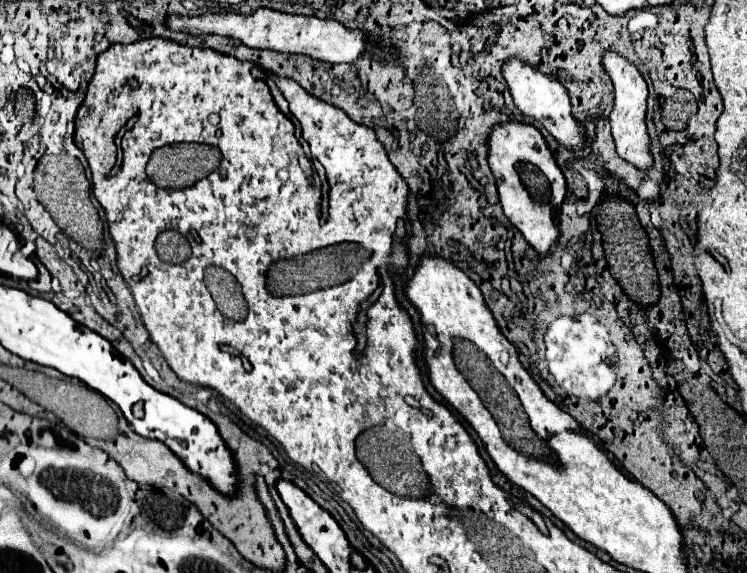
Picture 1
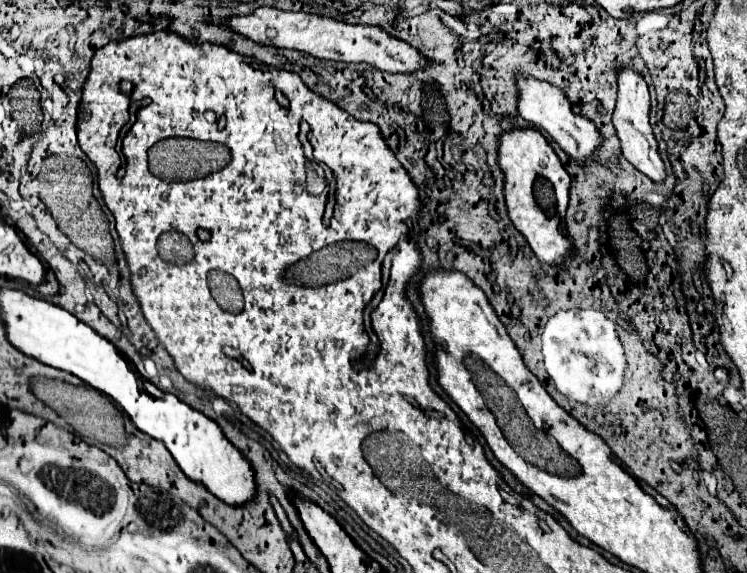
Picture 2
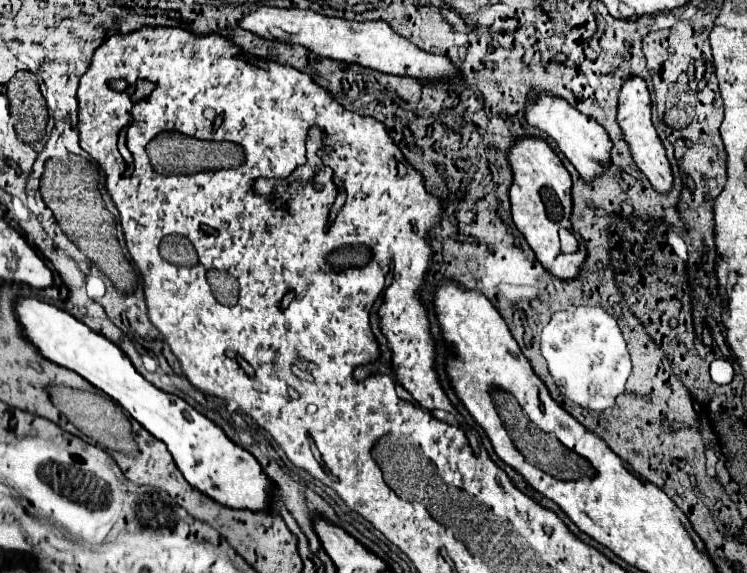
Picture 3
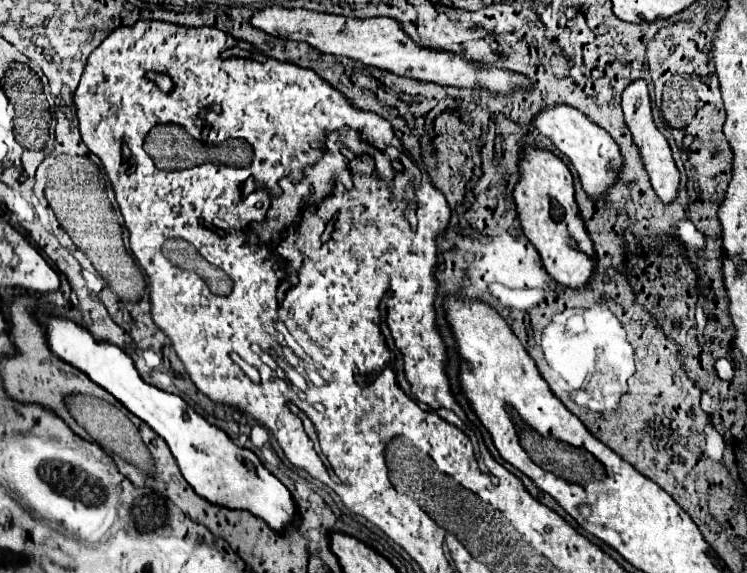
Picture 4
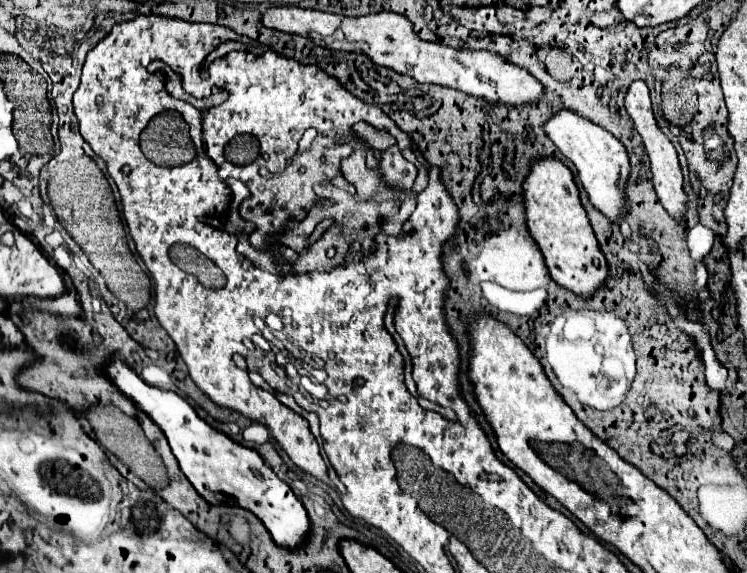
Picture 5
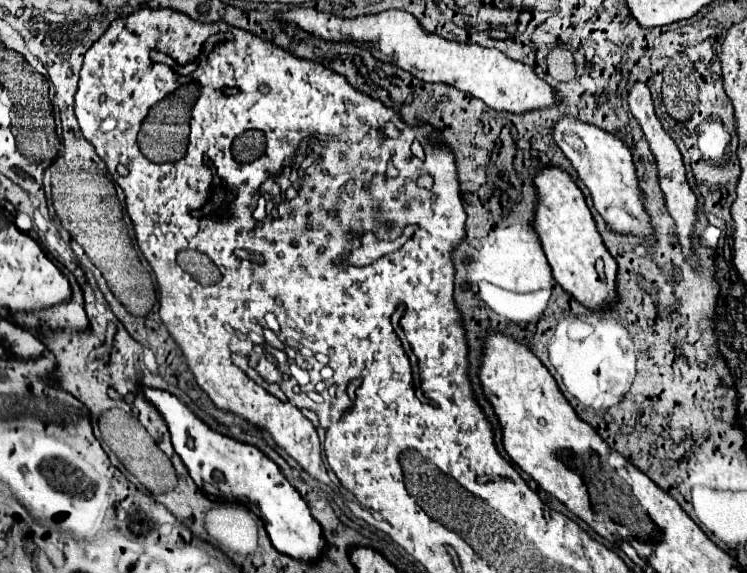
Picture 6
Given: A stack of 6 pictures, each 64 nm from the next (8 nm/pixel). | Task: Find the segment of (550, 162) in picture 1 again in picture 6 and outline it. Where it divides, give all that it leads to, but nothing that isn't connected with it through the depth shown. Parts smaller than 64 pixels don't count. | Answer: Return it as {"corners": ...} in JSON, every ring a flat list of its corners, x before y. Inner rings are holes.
{"corners":[[546,166,534,176,534,190,536,190,536,210,534,210,534,232,540,238,542,250,548,258,548,264,552,268,554,280,572,294,580,304,588,308,604,308,608,300,616,298,616,260,606,252,604,242,596,230,594,218,584,202,584,196,580,188,574,184,570,174,558,166]]}

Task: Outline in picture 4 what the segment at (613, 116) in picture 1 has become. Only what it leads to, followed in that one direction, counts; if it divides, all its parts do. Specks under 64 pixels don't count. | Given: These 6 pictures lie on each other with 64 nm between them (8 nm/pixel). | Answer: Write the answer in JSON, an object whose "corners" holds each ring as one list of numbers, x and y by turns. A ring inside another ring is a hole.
{"corners":[[634,80,624,92,622,92,622,112,624,112,624,122,632,134,634,144,640,150,640,158,644,164,644,170,650,176,650,184,654,188,654,192,658,194,658,198,664,204,670,204,676,198,678,192,678,184,680,184,680,176,676,170,676,164,672,160,672,152,670,146,666,142,666,138,660,134,660,130,656,128,654,120,652,120,652,112,650,112,650,96,648,96,648,86,644,80]]}

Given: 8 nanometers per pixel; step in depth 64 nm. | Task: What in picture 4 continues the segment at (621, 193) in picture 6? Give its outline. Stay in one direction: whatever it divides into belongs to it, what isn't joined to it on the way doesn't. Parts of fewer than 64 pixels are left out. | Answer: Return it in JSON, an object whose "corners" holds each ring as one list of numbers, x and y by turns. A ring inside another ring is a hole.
{"corners":[[558,104,550,108,542,108,534,118,532,124,552,140,552,144,572,162,574,170,578,172,578,178,594,200,600,200,608,186,612,186,612,180,616,178,616,170,620,170,620,148,612,140,612,136,594,124,588,116,584,116,580,110,568,106,568,104]]}

